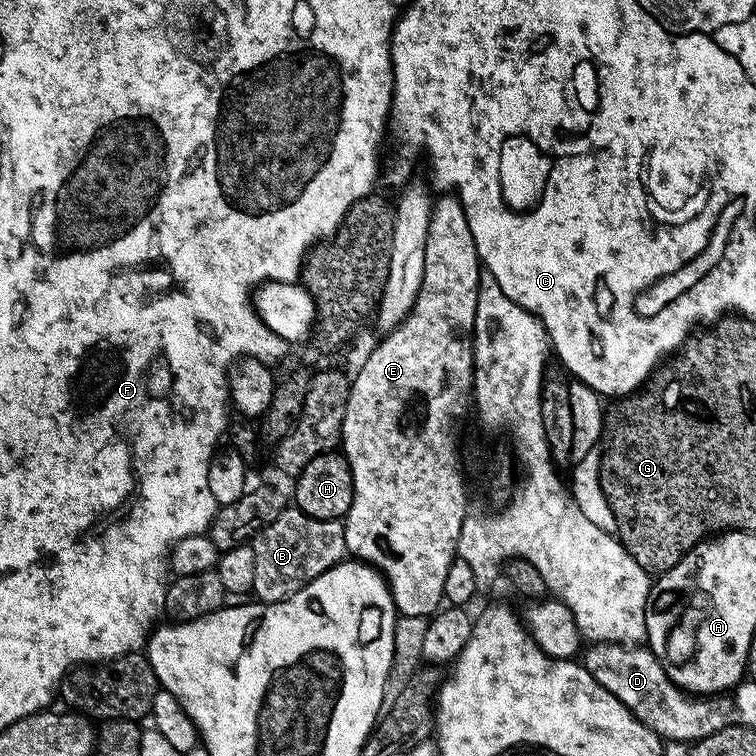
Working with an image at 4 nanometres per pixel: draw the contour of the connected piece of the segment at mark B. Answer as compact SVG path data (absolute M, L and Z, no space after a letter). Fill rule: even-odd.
M295 506L285 507L274 522L251 537L250 543L254 550L254 586L251 595L265 604L285 600L287 596L302 590L302 586L314 582L318 574L326 574L326 570L345 559L348 551L340 520L310 518L310 514Z

